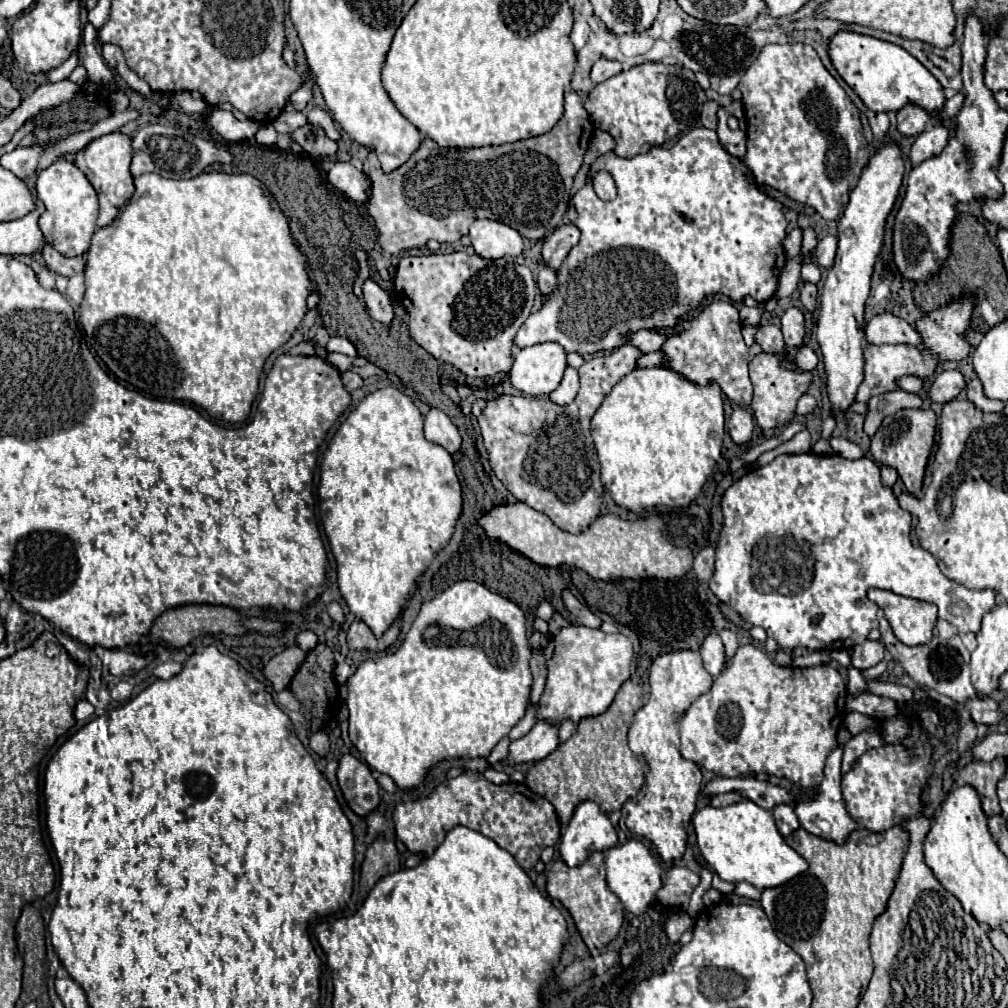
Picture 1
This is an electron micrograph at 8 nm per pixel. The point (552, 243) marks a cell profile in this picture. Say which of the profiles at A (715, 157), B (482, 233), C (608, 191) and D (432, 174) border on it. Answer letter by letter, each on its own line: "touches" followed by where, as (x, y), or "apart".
A: touches (573, 247)
B: apart
C: apart
D: touches (550, 232)

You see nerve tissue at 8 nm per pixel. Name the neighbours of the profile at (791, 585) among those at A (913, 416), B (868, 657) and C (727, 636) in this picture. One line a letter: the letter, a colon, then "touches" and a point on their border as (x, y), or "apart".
A: touches (873, 459)
B: touches (859, 644)
C: apart

